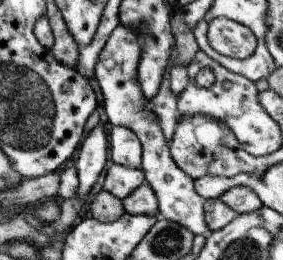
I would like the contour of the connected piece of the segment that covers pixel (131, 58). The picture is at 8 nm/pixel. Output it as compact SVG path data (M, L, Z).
M120 24L112 31L105 42L94 69L102 94L103 106L109 121L116 127L133 130L140 139L143 148L142 172L159 204L160 216L177 222L195 235L207 236L210 233L205 221L205 200L196 192L194 179L188 176L172 158L169 142L164 139L160 121L157 121L151 102L144 97L138 83L138 63L141 55L140 38L137 31Z

